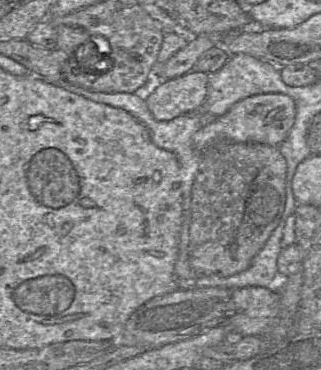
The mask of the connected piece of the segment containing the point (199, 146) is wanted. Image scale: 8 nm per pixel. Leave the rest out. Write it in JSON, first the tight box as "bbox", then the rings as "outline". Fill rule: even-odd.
{"bbox":[192,93,296,152],"outline":[[[279,93],[258,94],[244,98],[213,122],[200,128],[192,137],[194,148],[201,152],[219,140],[260,143],[278,147],[287,137],[296,117],[295,101]]]}

